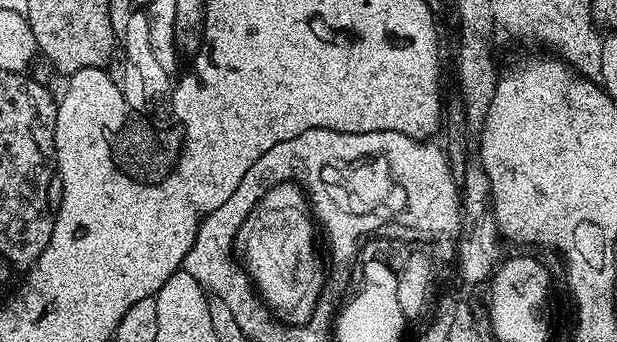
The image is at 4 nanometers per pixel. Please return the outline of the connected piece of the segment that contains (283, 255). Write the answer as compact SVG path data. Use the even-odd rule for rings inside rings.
M296 183L270 189L245 218L235 237L235 250L261 299L279 321L305 320L313 308L321 270L313 252L313 213L306 193Z

